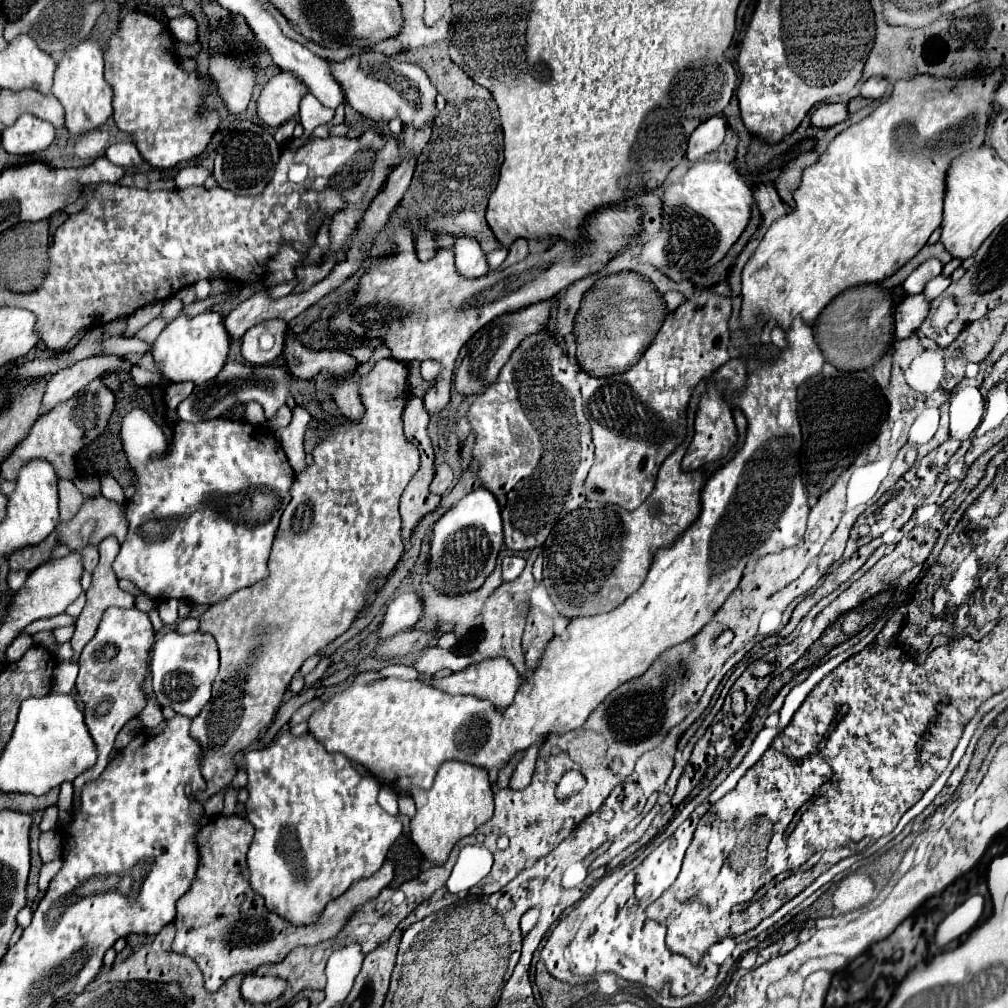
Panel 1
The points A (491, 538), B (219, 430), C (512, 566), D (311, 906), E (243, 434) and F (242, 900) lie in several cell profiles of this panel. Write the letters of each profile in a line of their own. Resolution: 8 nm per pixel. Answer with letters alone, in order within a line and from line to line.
A
B E
C
D
F

